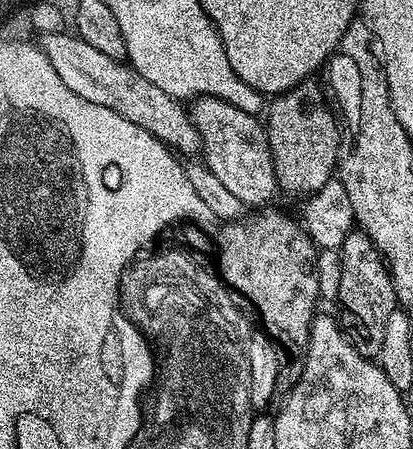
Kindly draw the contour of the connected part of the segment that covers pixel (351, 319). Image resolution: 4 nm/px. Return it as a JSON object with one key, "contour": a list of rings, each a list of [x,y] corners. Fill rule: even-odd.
{"contour":[[[352,231],[338,250],[341,259],[341,281],[337,305],[344,309],[341,325],[351,338],[355,350],[363,357],[378,358],[385,322],[397,308],[395,288],[379,248],[362,231]]]}

